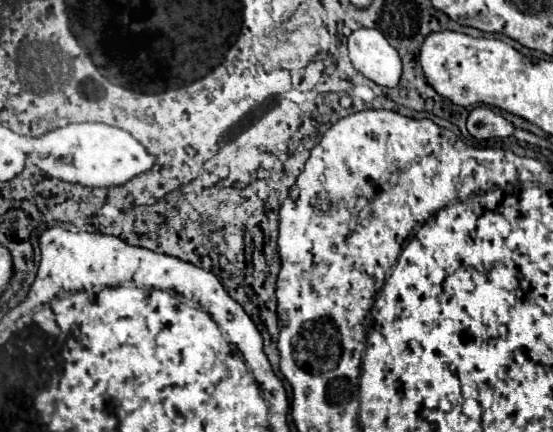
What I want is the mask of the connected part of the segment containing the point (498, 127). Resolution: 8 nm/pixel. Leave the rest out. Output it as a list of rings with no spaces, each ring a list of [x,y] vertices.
[[[488,106],[474,108],[470,112],[470,116],[468,116],[466,126],[468,126],[468,132],[474,138],[480,138],[480,140],[484,140],[484,138],[506,138],[506,136],[514,136],[514,138],[530,144],[530,132],[514,128],[504,116],[500,116],[498,112],[494,112]]]

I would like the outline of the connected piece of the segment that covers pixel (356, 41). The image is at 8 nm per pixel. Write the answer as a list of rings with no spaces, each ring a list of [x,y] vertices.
[[[354,30],[348,36],[348,52],[354,68],[362,72],[368,80],[386,88],[394,88],[400,82],[400,56],[378,30]]]

